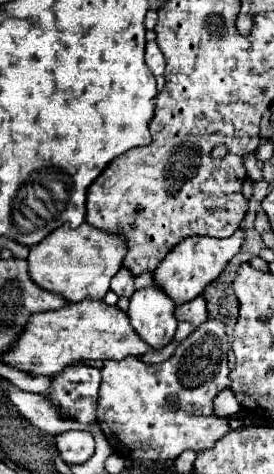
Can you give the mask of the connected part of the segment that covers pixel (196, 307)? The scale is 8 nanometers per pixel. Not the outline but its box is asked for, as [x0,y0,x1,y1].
[177,296,207,326]

